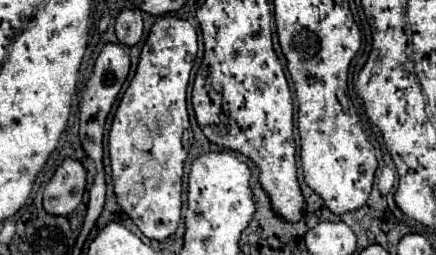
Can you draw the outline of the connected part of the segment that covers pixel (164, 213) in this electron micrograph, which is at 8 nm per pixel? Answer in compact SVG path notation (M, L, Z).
M159 17L143 45L141 61L131 79L109 131L111 179L121 209L149 239L171 237L181 219L183 165L189 153L192 131L185 93L193 60L197 55L197 33L179 17Z

